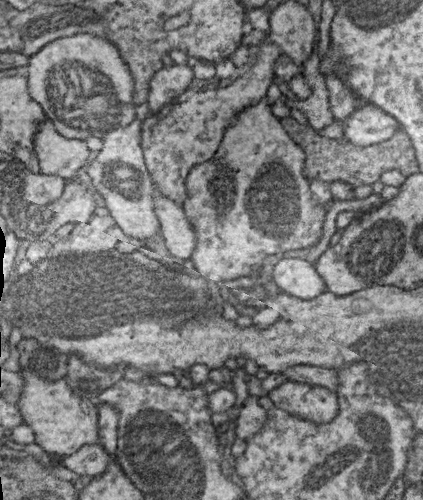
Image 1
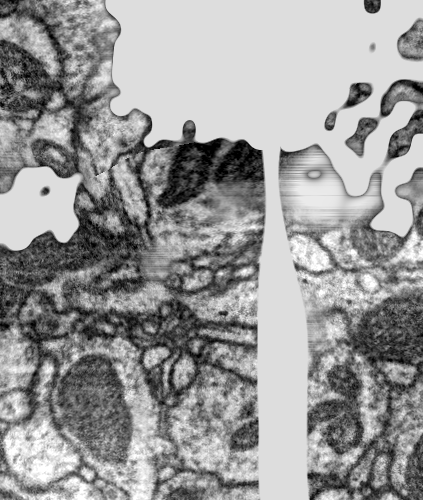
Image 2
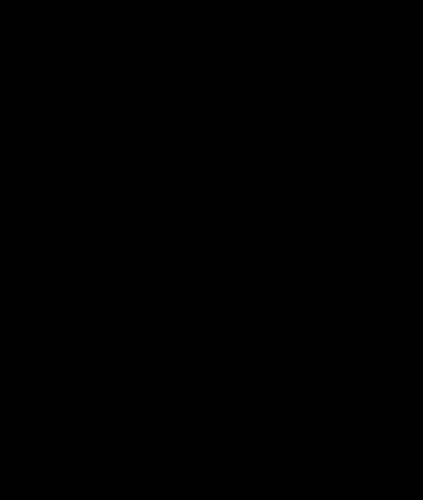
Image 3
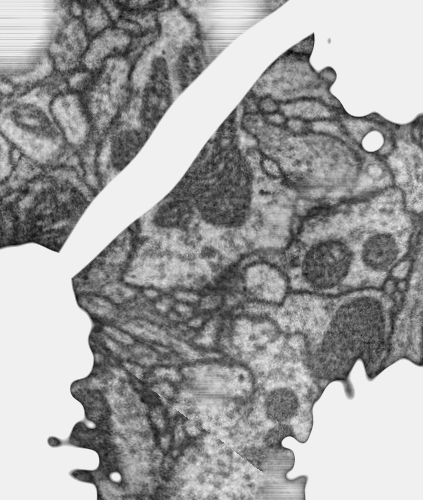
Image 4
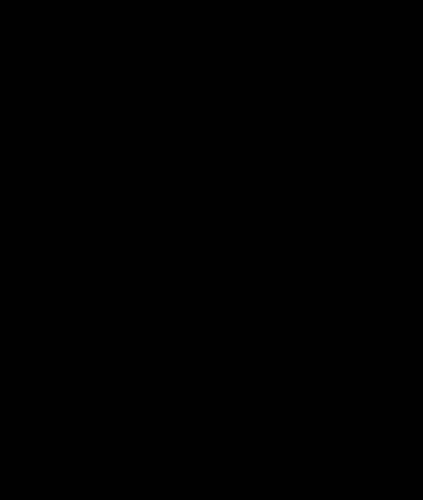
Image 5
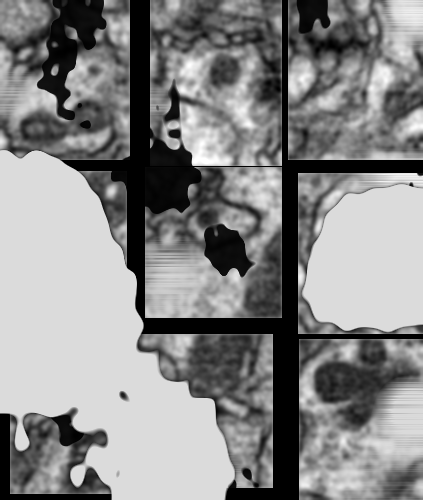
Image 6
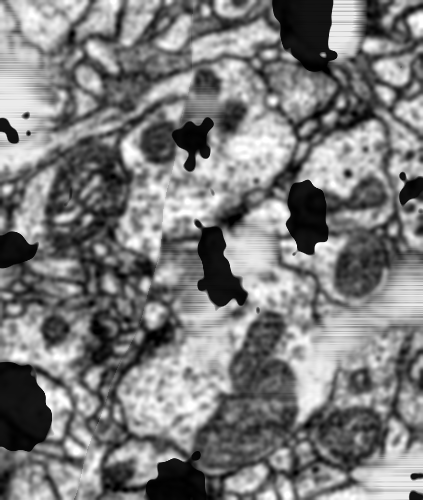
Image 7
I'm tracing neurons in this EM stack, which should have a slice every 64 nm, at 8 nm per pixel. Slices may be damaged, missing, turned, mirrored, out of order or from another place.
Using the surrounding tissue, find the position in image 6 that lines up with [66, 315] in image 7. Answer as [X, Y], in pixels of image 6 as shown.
[234, 49]

